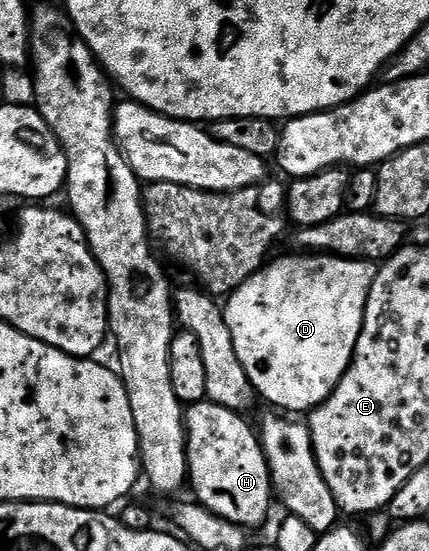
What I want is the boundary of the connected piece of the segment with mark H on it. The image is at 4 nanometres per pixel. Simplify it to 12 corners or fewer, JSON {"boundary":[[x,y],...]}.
{"boundary":[[186,406],[198,504],[254,530],[271,472],[246,416]]}

